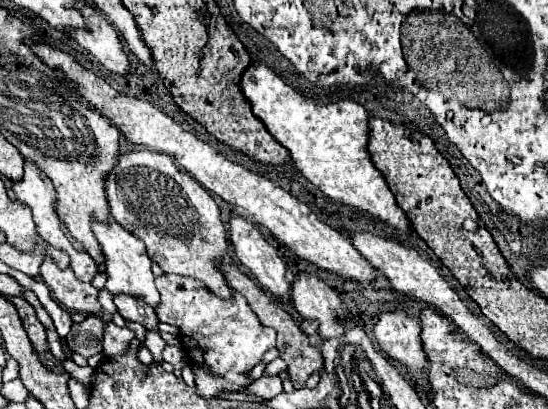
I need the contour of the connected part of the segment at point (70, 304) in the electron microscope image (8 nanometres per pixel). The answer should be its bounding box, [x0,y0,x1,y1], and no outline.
[41,258,101,314]

